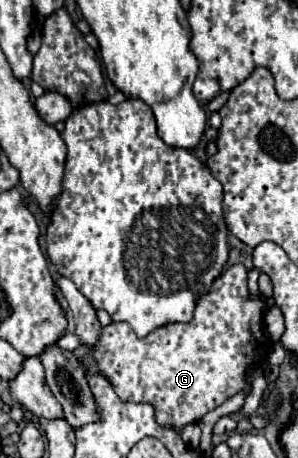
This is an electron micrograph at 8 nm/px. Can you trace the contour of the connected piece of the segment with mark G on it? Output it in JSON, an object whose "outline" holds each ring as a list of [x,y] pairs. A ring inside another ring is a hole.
{"outline":[[[236,264],[236,266],[226,268],[224,274],[222,274],[220,278],[216,278],[216,282],[212,284],[210,292],[204,294],[204,296],[198,300],[196,310],[194,310],[194,318],[192,318],[188,324],[168,324],[168,326],[162,326],[162,328],[150,332],[146,338],[136,338],[136,334],[132,332],[132,328],[130,328],[126,322],[112,322],[110,326],[102,328],[102,336],[100,336],[98,344],[94,346],[94,360],[98,362],[98,366],[100,366],[100,370],[104,372],[104,376],[112,382],[116,394],[118,394],[122,400],[126,400],[126,402],[148,402],[148,404],[152,404],[152,406],[156,408],[156,420],[158,420],[162,426],[182,428],[182,426],[186,426],[186,424],[190,424],[190,422],[200,420],[206,412],[214,410],[214,408],[220,406],[226,398],[234,396],[238,390],[242,390],[244,386],[248,386],[248,384],[250,384],[250,374],[244,374],[244,372],[246,372],[246,370],[252,370],[256,364],[264,362],[264,358],[266,358],[266,356],[270,354],[270,350],[272,350],[272,342],[266,338],[264,320],[262,320],[264,310],[266,310],[266,302],[264,302],[264,298],[260,298],[260,300],[250,300],[250,298],[248,298],[248,282],[246,282],[246,280],[248,280],[248,274],[246,274],[246,268],[244,268],[242,264]]]}

